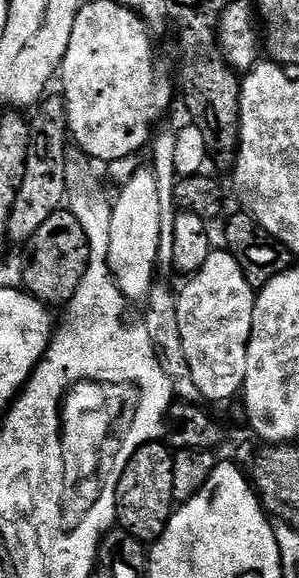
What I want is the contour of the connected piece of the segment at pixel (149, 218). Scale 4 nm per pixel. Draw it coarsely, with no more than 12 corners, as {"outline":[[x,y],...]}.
{"outline":[[151,169],[118,188],[107,263],[129,301],[157,282],[160,195]]}

